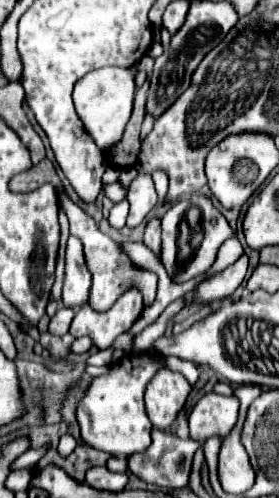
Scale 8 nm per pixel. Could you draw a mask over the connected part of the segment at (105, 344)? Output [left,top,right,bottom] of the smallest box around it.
[69,287,143,349]

